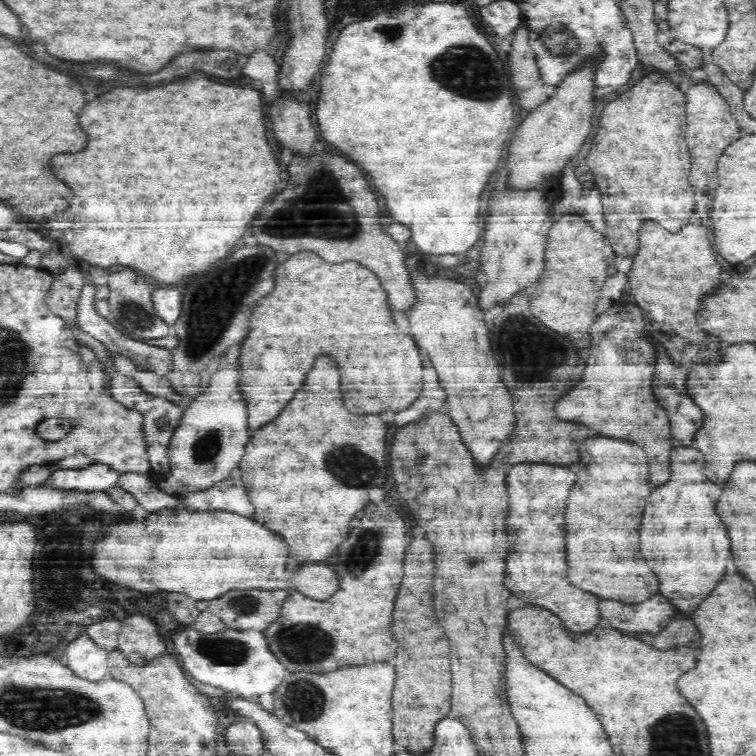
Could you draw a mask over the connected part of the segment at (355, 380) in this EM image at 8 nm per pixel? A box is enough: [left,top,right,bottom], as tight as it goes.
[235,251,422,428]

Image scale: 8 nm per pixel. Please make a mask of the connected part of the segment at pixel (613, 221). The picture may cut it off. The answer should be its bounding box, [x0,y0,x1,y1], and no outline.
[588,70,694,257]

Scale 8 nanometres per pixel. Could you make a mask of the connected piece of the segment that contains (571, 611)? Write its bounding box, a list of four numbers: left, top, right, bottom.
[504,462,600,634]

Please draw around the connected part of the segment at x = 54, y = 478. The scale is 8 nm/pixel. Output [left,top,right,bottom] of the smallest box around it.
[40,464,119,494]

